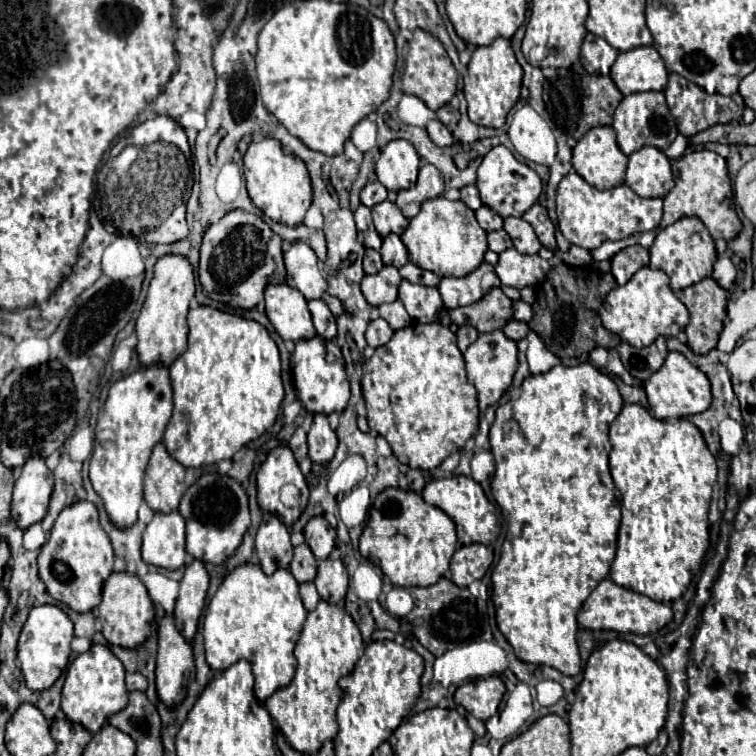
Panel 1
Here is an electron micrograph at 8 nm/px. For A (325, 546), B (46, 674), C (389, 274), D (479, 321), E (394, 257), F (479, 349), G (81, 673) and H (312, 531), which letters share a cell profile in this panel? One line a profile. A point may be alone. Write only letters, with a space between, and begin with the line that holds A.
A H
B
C
D
E
F
G

